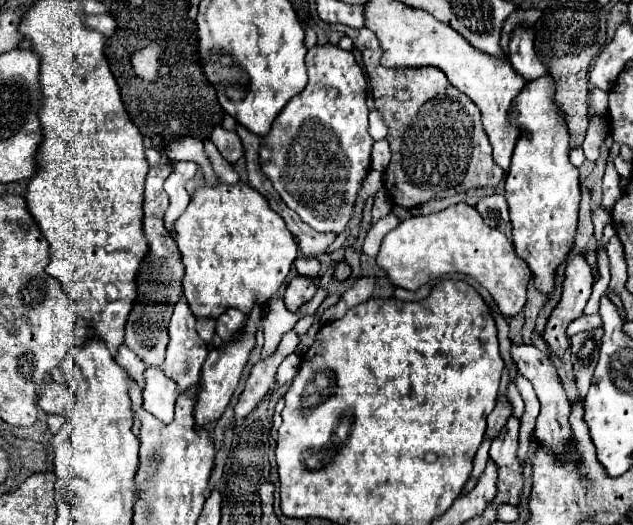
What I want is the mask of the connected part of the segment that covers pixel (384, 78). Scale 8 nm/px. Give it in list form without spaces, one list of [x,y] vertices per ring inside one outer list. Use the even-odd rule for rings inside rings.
[[[333,25],[333,29],[351,37],[363,53],[375,109],[385,119],[387,141],[393,153],[385,171],[385,187],[397,205],[413,209],[431,199],[445,199],[461,191],[501,183],[503,171],[493,163],[479,107],[465,93],[457,91],[443,71],[435,67],[385,69],[379,63],[383,51],[373,33],[365,27],[355,29],[349,25]]]

